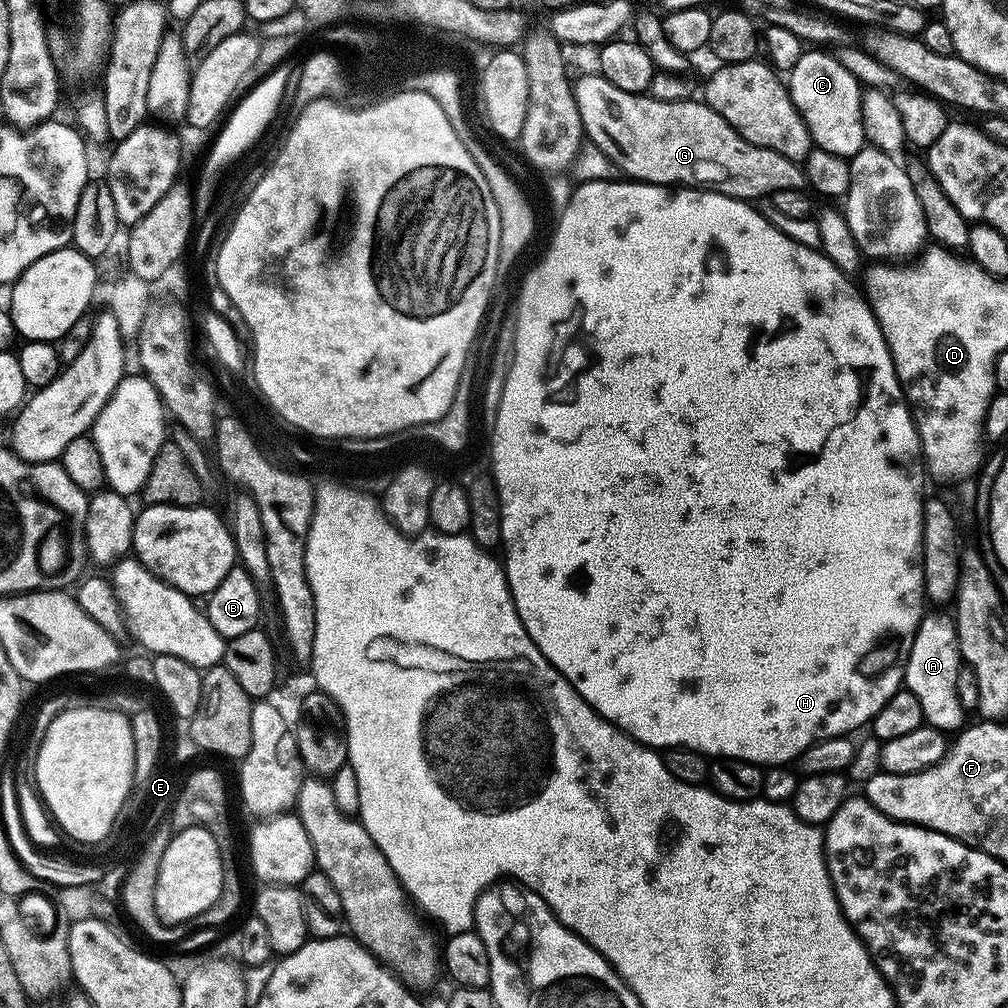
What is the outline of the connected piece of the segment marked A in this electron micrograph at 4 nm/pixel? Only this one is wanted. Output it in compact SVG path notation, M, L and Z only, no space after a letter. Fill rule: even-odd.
M925 615L918 630L912 635L910 654L908 661L904 663L903 687L912 692L914 698L918 698L925 721L945 734L955 733L966 724L966 709L959 701L957 685L961 667L955 619L951 615Z

